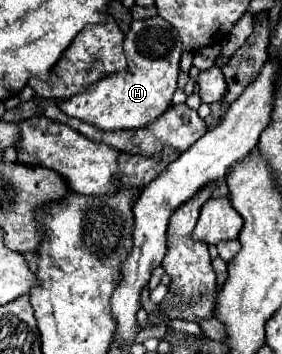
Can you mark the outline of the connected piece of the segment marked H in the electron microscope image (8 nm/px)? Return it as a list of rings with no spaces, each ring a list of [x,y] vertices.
[[[160,16],[132,22],[130,32],[124,38],[124,52],[128,58],[128,72],[106,76],[84,92],[62,100],[58,106],[66,116],[78,118],[100,130],[134,130],[152,124],[162,116],[176,92],[176,78],[180,72],[182,42],[178,32]]]

